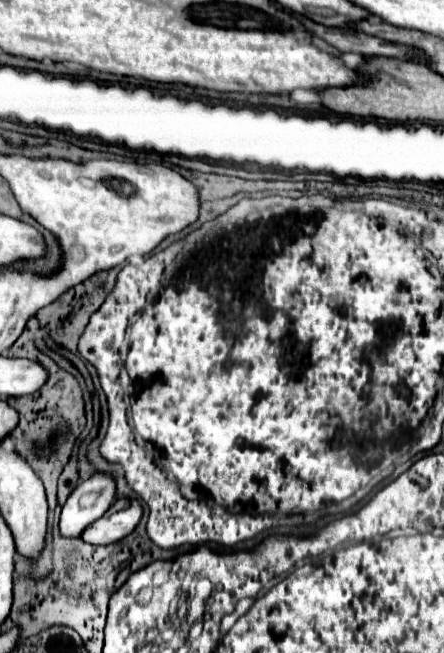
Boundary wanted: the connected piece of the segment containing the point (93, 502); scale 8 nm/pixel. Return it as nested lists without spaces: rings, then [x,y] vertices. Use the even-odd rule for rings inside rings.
[[[94,473],[90,479],[82,481],[62,507],[60,515],[60,535],[80,537],[82,531],[106,513],[114,503],[114,481],[108,475]]]

